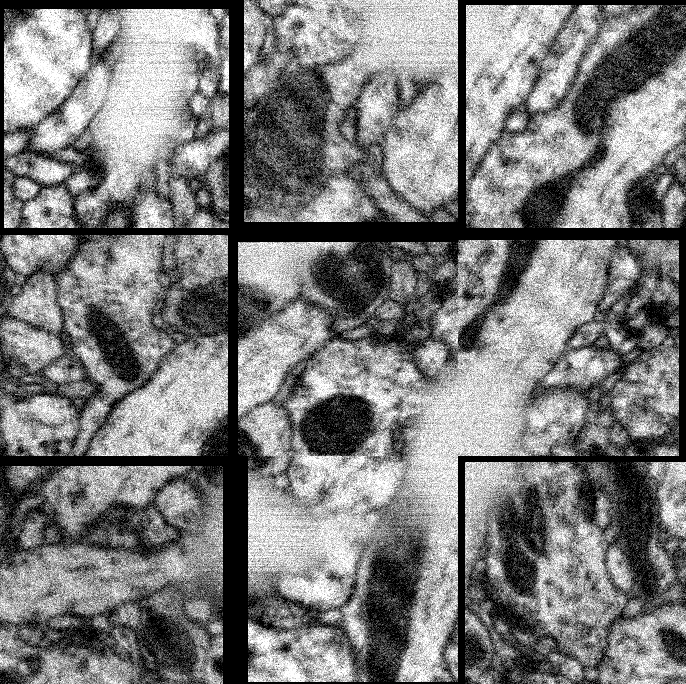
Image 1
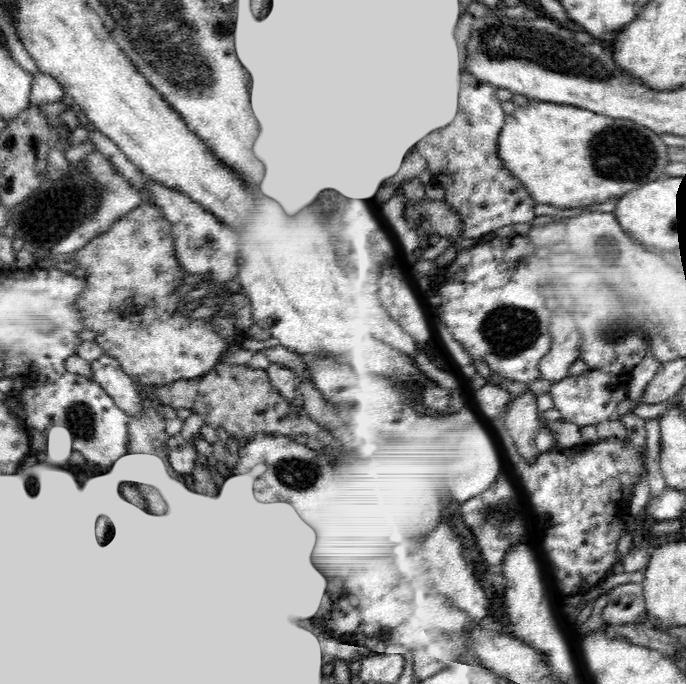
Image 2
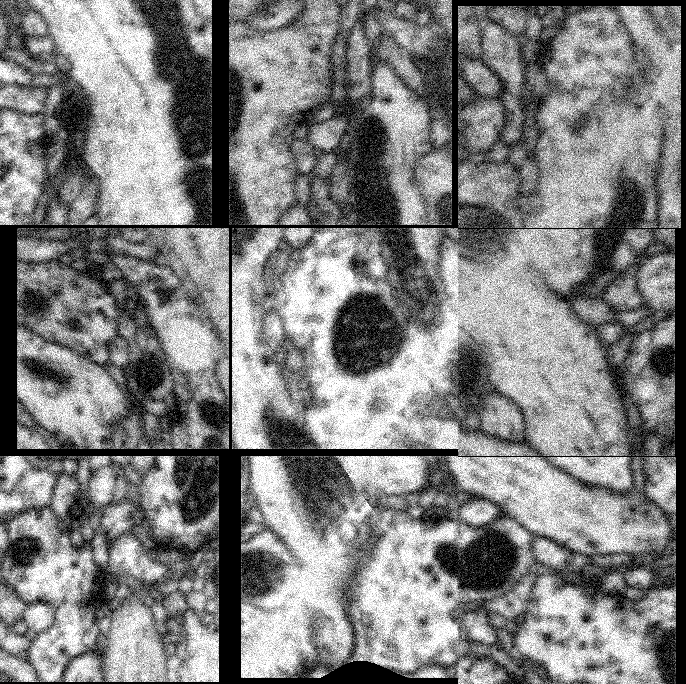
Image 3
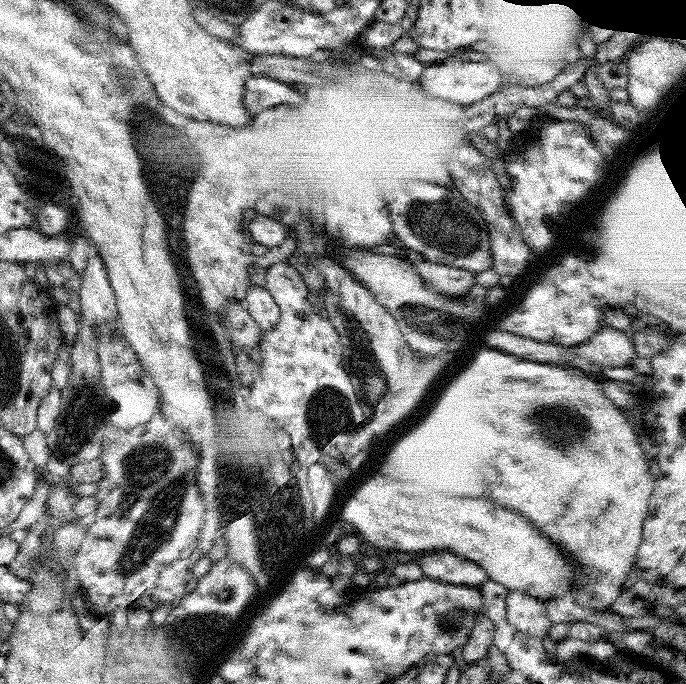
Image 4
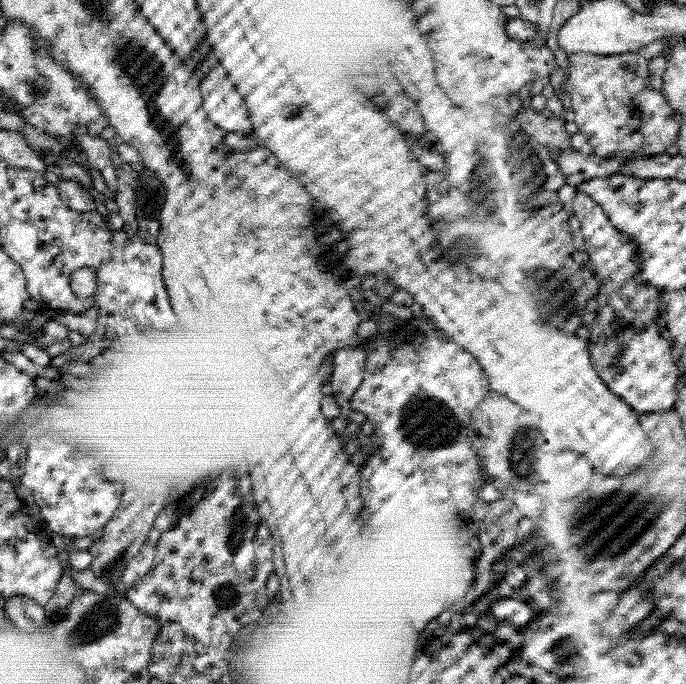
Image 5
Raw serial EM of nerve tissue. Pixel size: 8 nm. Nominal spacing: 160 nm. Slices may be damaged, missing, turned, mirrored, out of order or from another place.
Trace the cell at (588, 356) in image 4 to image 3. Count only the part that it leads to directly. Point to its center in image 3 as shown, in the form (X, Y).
(623, 294)

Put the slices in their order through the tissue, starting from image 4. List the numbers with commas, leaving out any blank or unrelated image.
4, 3, 1, 5, 2

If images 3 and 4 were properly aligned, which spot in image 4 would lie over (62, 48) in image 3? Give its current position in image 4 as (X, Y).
(29, 112)

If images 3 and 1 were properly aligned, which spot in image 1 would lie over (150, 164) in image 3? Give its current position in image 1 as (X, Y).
(557, 266)

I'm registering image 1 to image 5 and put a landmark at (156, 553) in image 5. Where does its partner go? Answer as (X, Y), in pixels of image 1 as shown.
(606, 543)

